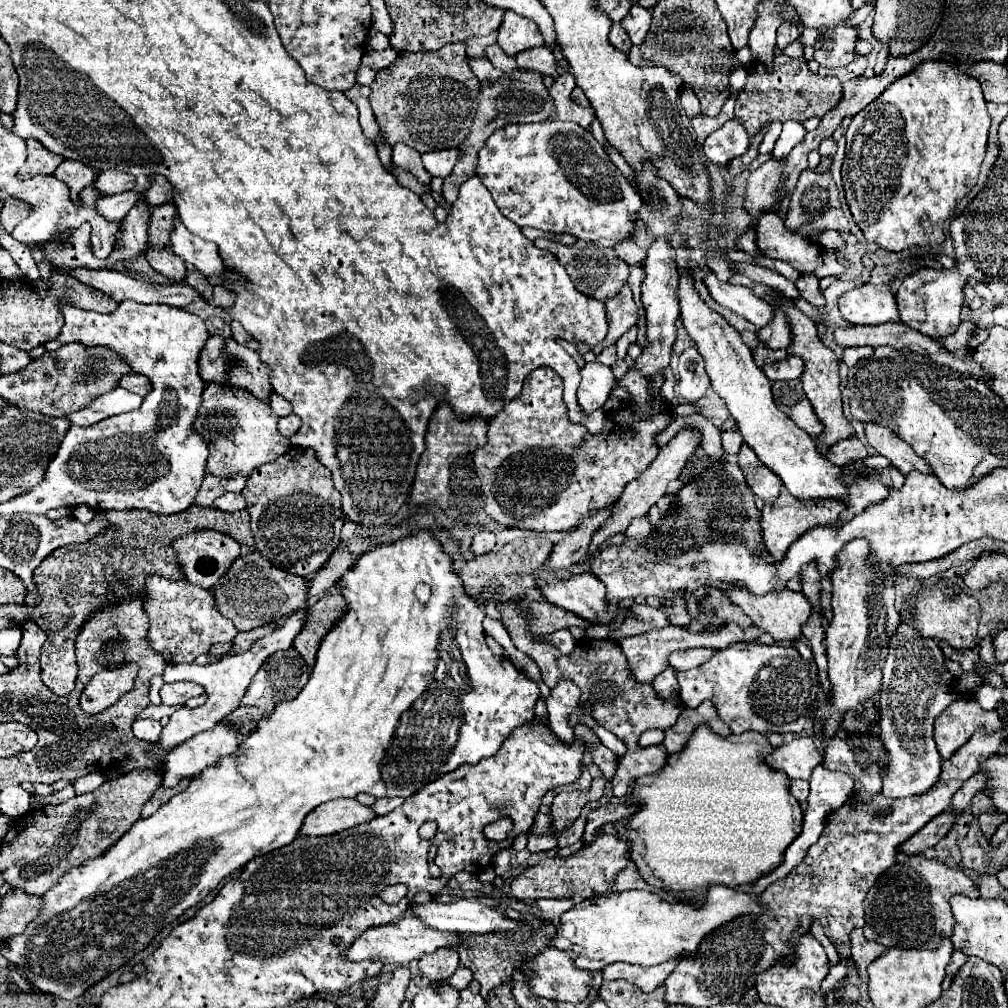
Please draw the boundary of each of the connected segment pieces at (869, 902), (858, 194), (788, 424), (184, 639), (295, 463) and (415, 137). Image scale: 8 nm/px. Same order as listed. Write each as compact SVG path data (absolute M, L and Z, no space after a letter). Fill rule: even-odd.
M922 855L910 857L906 863L896 863L868 891L864 899L866 927L864 937L884 947L900 949L936 949L940 941L952 937L954 915L950 909L952 895L980 897L978 887L958 869L946 867L942 861L928 861Z
M936 61L920 63L912 73L894 81L876 101L872 101L868 107L864 107L860 113L856 113L848 131L846 131L846 157L844 157L844 163L842 163L842 183L844 183L844 191L846 191L846 203L850 207L854 223L860 227L866 241L876 243L880 249L884 249L888 253L898 253L898 251L904 251L908 247L942 245L944 243L944 223L946 223L946 219L954 213L954 207L958 205L958 201L962 201L976 187L980 165L982 165L982 159L986 155L988 129L990 129L990 115L988 115L986 101L984 101L982 87L980 87L978 79L970 77L960 67L946 63L946 61L942 61L942 63L936 63Z
M680 271L680 285L678 285L678 299L680 299L680 313L686 331L694 339L700 355L706 363L706 373L710 377L712 389L726 401L726 407L730 415L736 419L736 425L744 437L744 443L748 443L754 453L760 457L760 461L772 469L782 481L782 485L800 501L810 499L828 499L834 497L846 505L840 519L834 523L836 527L842 527L842 523L850 521L854 515L864 511L866 507L874 503L882 503L888 497L890 487L884 487L880 481L878 471L864 471L856 477L852 485L842 483L842 469L838 465L832 465L826 455L822 455L816 449L816 443L812 437L808 437L806 431L798 429L792 419L788 419L774 403L772 399L772 381L762 373L762 369L754 363L752 351L744 345L740 339L740 333L734 331L728 323L724 323L724 317L716 311L712 311L696 293L692 285L692 275L686 271Z
M146 575L146 601L144 611L148 615L148 645L164 657L166 663L194 663L202 653L208 653L212 645L226 643L236 637L232 621L220 615L212 593L182 581L172 581L162 575Z
M292 447L280 459L264 467L256 467L256 471L252 471L252 475L248 477L248 483L242 493L246 499L246 511L250 513L250 519L252 519L250 527L256 541L256 549L260 551L262 557L272 561L276 567L306 577L308 573L314 573L316 569L320 569L328 561L332 551L338 547L340 529L344 525L344 515L340 509L340 493L334 489L330 471L318 463L312 449Z
M462 43L426 53L398 53L388 67L376 73L370 87L370 105L380 125L376 143L388 141L392 147L406 143L420 153L458 147L468 135L480 95L480 81L468 67Z

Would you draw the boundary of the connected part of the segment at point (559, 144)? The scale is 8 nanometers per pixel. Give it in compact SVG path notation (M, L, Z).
M576 123L504 125L480 149L476 177L492 193L502 215L518 227L568 233L600 247L614 247L636 235L642 197L628 185L592 133Z

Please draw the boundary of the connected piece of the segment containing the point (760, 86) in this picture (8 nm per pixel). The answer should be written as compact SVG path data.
M778 55L772 59L772 69L764 67L764 63L750 63L748 65L748 79L746 85L738 91L736 97L736 111L734 119L740 121L748 135L760 133L764 125L772 121L792 119L802 123L810 117L822 117L836 103L842 99L842 85L836 77L818 77L808 69L808 63L804 59L792 59L788 55Z

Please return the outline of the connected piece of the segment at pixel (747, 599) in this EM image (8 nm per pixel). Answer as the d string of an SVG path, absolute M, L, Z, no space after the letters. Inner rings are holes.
M722 587L722 591L732 599L732 603L740 605L744 609L744 613L752 619L752 623L756 627L760 627L762 631L770 633L776 641L794 641L802 637L802 625L806 623L806 619L810 617L810 603L806 601L802 591L792 591L788 587L782 587L780 591L770 591L764 597L756 597L752 595L746 587Z

